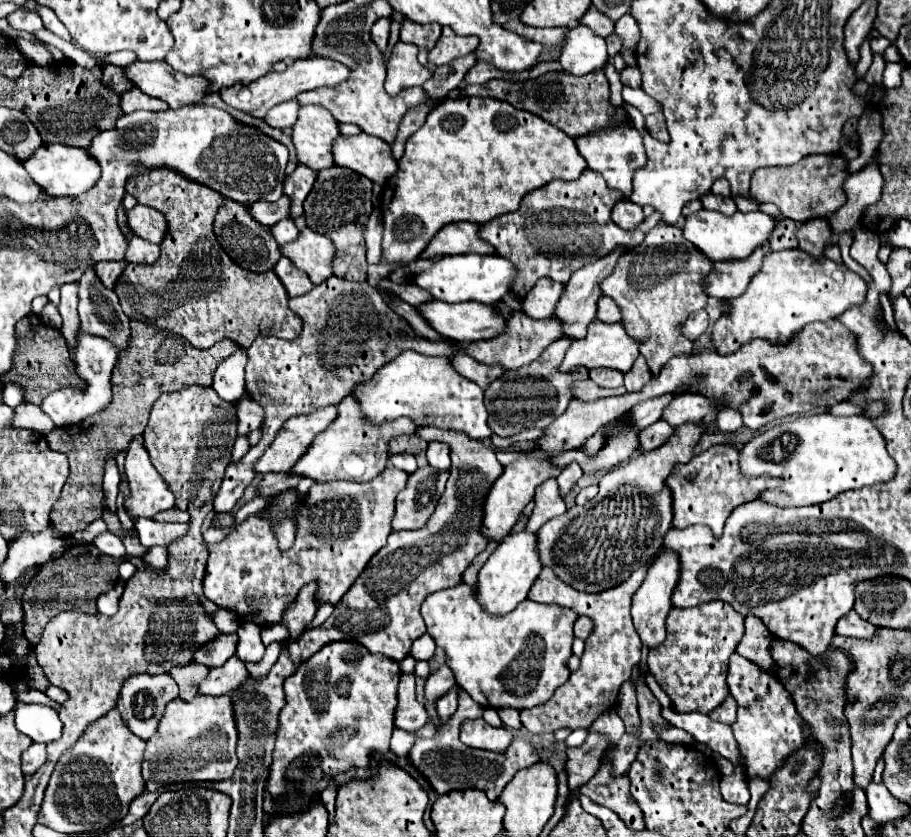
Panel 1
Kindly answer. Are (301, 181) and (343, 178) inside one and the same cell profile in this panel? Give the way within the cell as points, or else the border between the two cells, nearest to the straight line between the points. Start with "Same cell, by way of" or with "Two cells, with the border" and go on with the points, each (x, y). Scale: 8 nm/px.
Two cells, with the border (303, 215), (304, 202), (306, 201), (306, 198), (308, 197), (310, 190), (312, 190), (313, 188), (318, 172)

